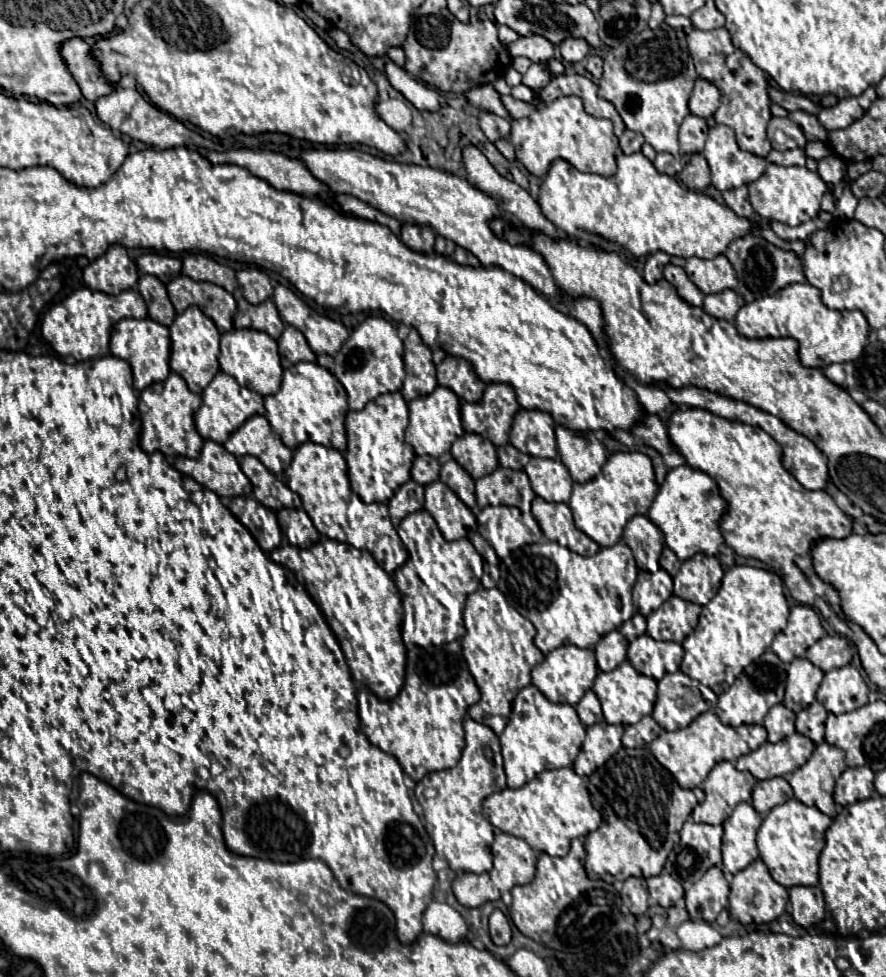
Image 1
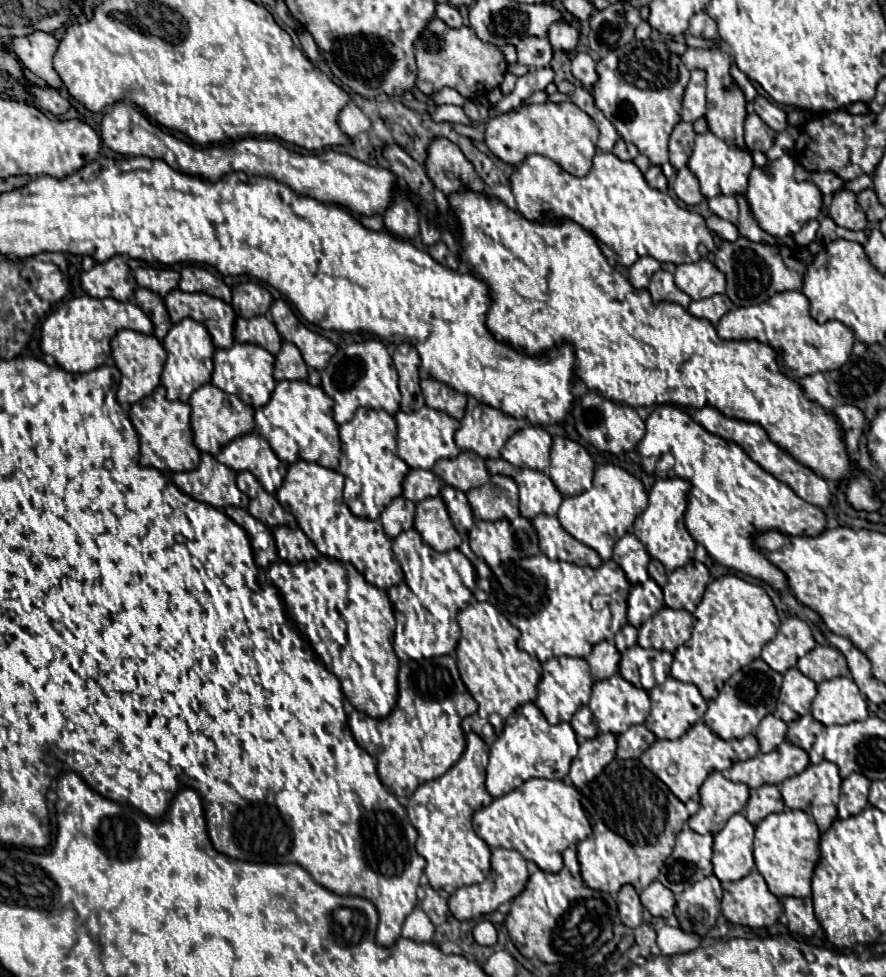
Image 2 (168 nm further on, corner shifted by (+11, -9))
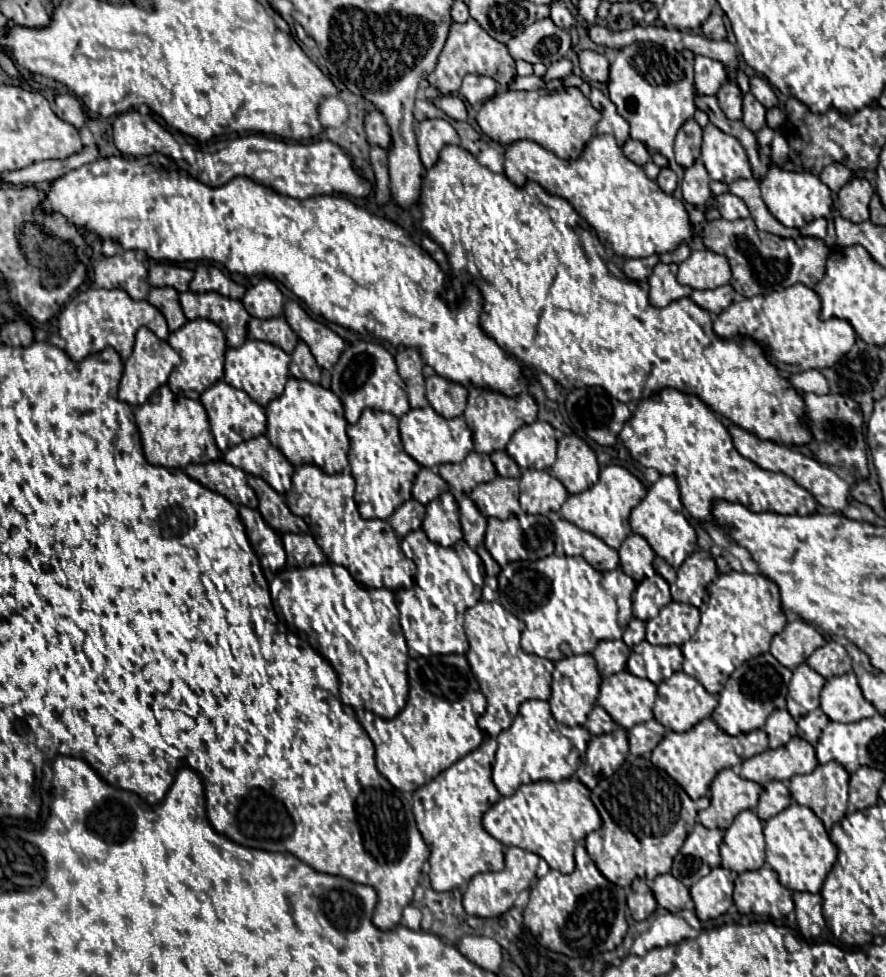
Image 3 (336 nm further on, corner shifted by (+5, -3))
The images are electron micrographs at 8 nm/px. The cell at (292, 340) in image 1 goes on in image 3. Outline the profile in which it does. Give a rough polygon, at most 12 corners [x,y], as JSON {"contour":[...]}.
{"contour":[[300,340],[290,356],[290,376],[320,382],[320,366]]}

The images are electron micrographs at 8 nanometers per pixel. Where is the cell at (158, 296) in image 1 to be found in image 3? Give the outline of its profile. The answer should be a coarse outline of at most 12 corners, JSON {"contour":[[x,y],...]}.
{"contour":[[150,288],[146,300],[164,314],[170,332],[186,322],[174,288]]}

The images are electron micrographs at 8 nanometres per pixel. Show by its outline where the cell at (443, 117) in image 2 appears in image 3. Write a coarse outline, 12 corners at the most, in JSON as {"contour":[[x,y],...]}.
{"contour":[[566,58],[548,66],[542,80],[550,82],[572,72]]}

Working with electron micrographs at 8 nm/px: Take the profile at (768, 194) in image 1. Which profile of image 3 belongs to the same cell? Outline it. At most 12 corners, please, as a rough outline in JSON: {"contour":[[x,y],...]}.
{"contour":[[770,164],[760,180],[770,214],[788,228],[830,218],[818,176]]}

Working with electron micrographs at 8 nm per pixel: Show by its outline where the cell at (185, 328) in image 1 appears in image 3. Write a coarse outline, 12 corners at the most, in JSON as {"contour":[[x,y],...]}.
{"contour":[[190,320],[168,344],[182,362],[168,386],[198,400],[222,380],[226,338],[210,320]]}

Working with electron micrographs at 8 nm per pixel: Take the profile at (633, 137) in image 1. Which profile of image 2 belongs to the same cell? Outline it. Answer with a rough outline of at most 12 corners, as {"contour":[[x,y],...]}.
{"contour":[[624,140],[612,150],[620,160],[634,160],[638,150]]}

